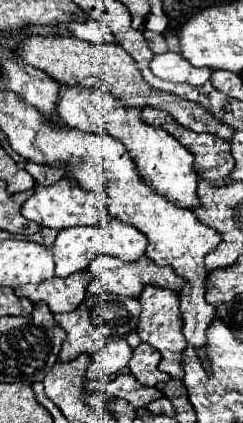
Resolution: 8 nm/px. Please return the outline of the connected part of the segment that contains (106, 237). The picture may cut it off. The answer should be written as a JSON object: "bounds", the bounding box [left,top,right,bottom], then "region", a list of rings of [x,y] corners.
{"bounds":[52,220,148,276],"region":[[[112,220],[110,224],[100,224],[100,226],[74,226],[74,228],[64,228],[58,232],[58,238],[52,246],[54,262],[56,262],[56,276],[70,276],[74,272],[86,270],[90,266],[90,260],[94,256],[114,256],[124,262],[134,262],[146,256],[146,246],[148,240],[142,236],[142,232],[136,232],[134,226],[122,224],[120,220]]]}

